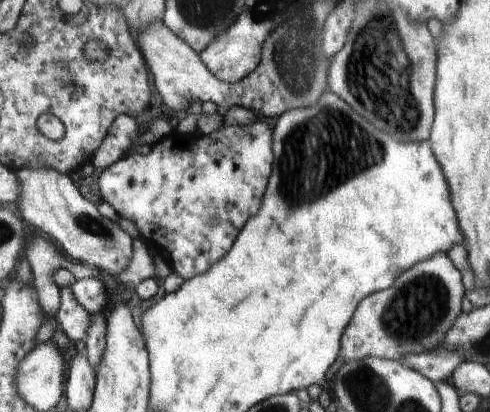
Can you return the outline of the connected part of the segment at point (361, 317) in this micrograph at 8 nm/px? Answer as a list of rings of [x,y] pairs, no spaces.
[[[440,252],[432,255],[431,258],[424,259],[423,262],[416,263],[410,270],[400,274],[388,289],[367,295],[359,303],[354,319],[342,337],[341,363],[371,357],[402,361],[407,355],[420,355],[420,353],[432,351],[434,347],[440,347],[448,331],[456,325],[462,297],[464,297],[462,275],[454,267],[454,263],[448,259],[448,254]]]

